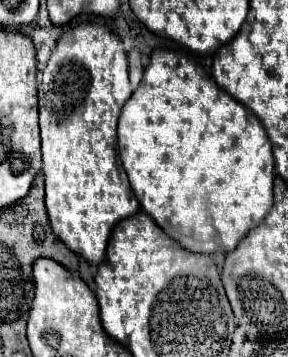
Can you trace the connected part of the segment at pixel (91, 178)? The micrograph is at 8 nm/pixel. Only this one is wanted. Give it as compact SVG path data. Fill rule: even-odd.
M78 23L76 27L68 29L62 33L56 49L52 51L52 57L48 59L46 69L40 75L40 87L38 87L38 99L40 99L40 133L42 133L42 171L46 177L46 209L48 209L48 217L50 217L50 225L54 227L54 233L66 243L66 247L70 247L72 251L80 253L86 261L90 261L92 265L98 265L104 259L104 251L108 245L108 237L112 227L124 219L130 217L134 213L140 211L140 203L134 197L134 191L128 183L128 175L120 163L120 157L116 153L116 125L118 125L118 117L120 117L120 109L122 105L128 101L128 97L132 95L132 87L128 81L128 59L126 59L126 51L122 45L122 39L104 23Z

